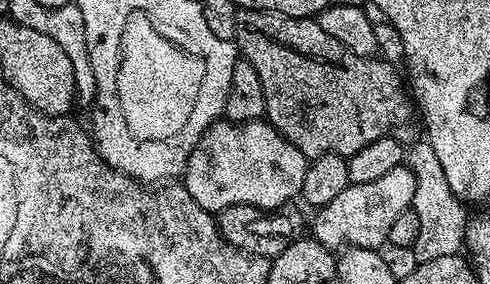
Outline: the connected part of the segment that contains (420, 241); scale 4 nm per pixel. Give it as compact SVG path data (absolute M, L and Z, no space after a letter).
M420 139L411 144L406 155L406 165L416 179L411 210L418 214L419 219L418 238L410 249L411 254L415 255L414 259L419 263L459 254L465 244L468 212L464 209L465 204L450 189L442 164L427 139Z

